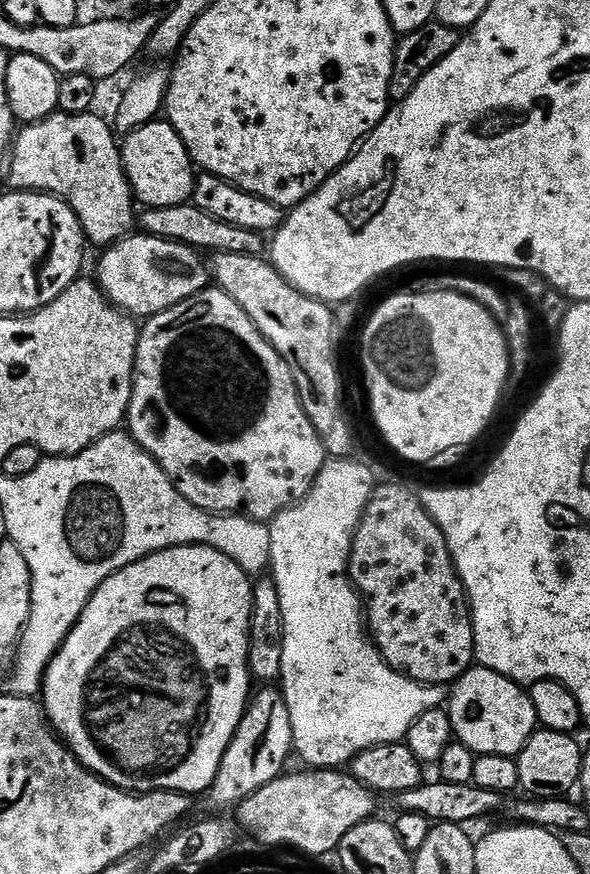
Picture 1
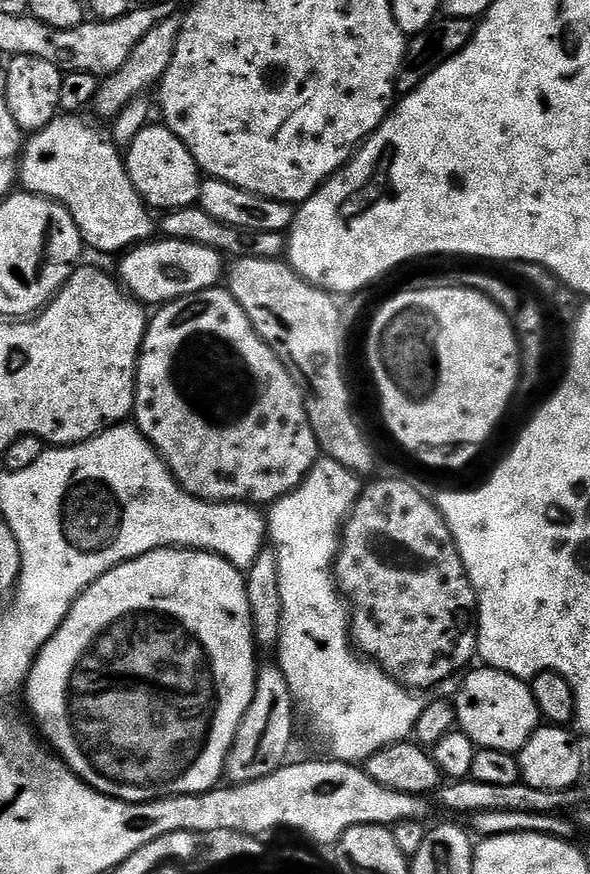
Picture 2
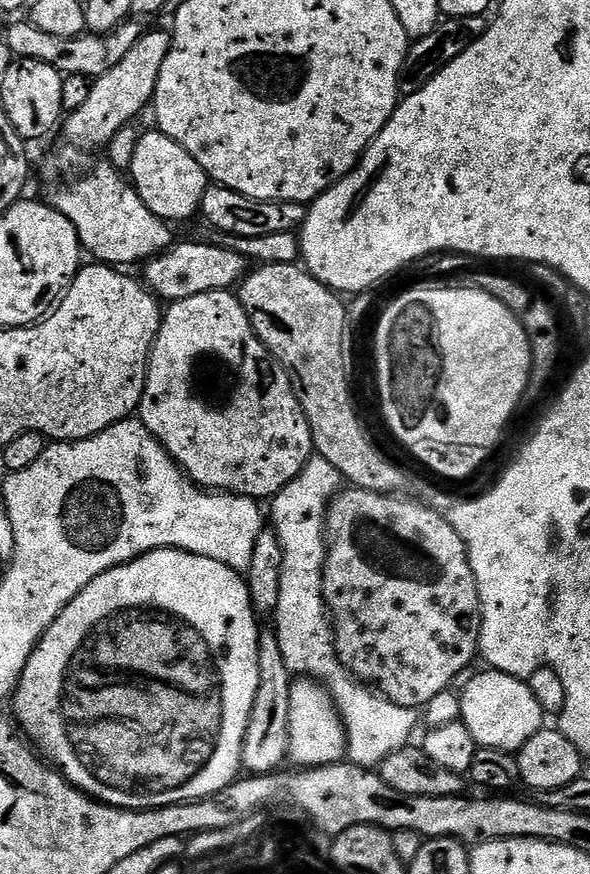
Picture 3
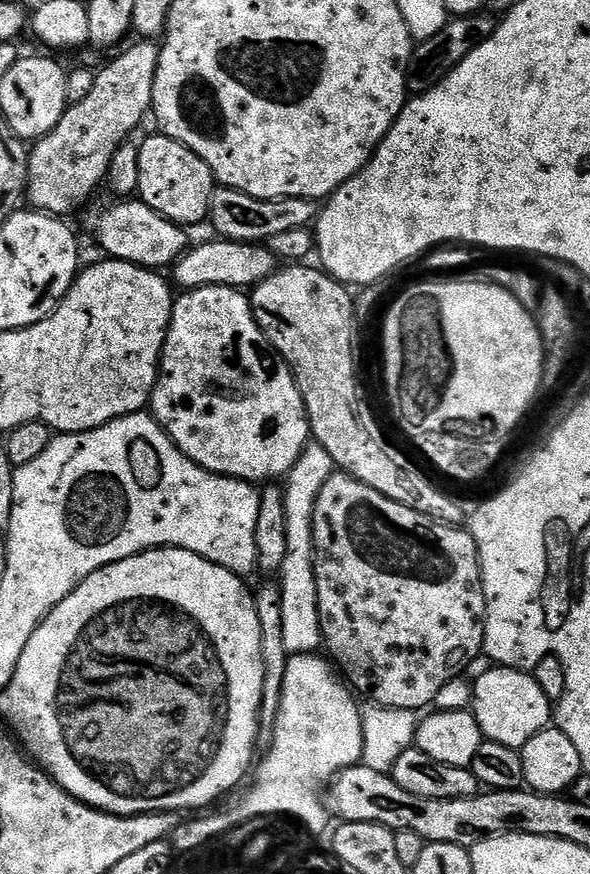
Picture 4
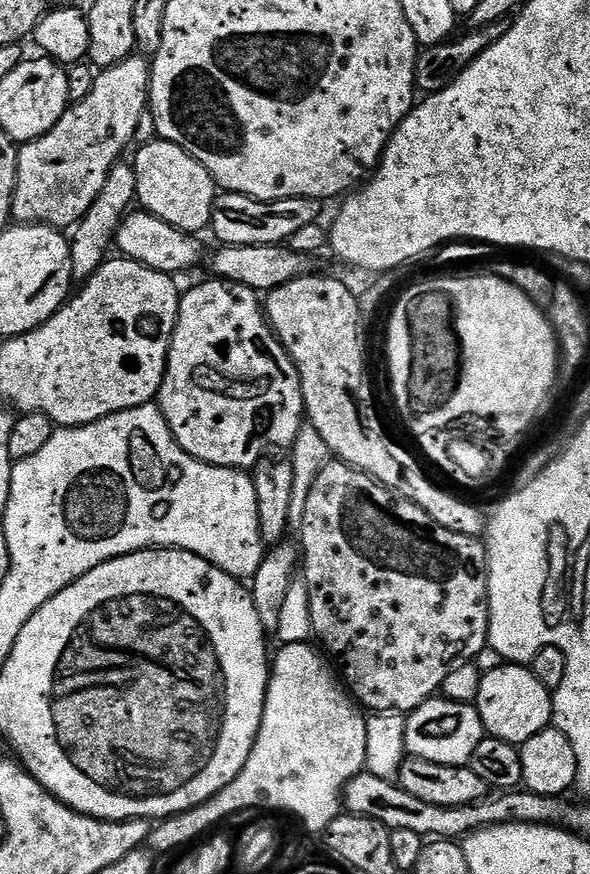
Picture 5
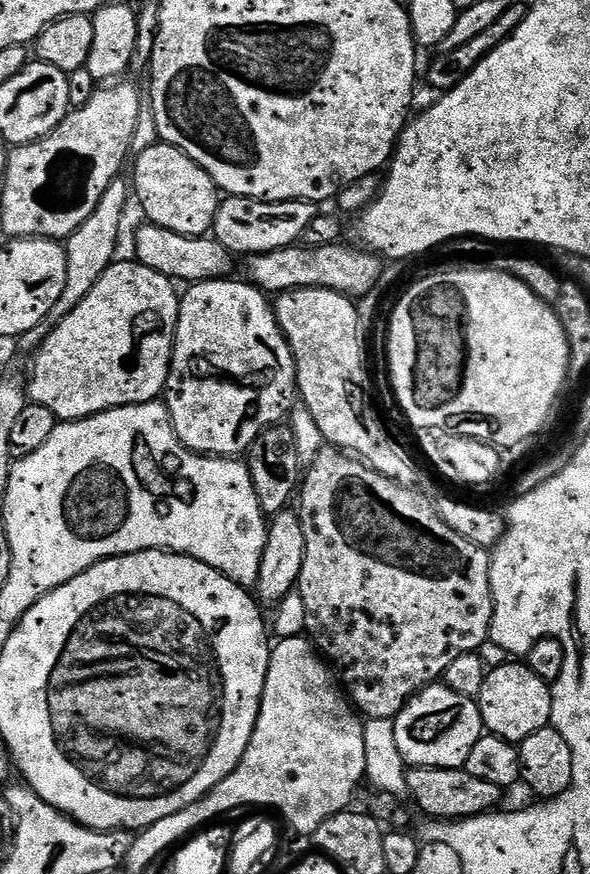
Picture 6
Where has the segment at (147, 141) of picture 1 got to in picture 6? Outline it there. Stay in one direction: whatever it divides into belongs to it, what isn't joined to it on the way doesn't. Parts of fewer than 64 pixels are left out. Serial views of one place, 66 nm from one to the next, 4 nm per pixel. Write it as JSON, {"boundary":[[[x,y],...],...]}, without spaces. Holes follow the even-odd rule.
{"boundary":[[[155,142],[136,160],[136,184],[134,180],[134,200],[140,203],[140,208],[144,211],[143,219],[150,224],[157,224],[166,230],[174,230],[174,234],[183,236],[206,236],[212,232],[212,223],[216,217],[216,211],[220,205],[222,196],[216,184],[194,162],[183,152],[173,146],[163,142]]]}

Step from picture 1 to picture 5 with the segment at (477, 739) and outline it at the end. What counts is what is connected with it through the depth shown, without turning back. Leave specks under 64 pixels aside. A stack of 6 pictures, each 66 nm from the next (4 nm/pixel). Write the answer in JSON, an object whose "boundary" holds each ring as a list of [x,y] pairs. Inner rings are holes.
{"boundary":[[[511,662],[499,666],[481,675],[474,703],[491,739],[519,746],[552,724],[553,693],[534,678],[531,667]]]}

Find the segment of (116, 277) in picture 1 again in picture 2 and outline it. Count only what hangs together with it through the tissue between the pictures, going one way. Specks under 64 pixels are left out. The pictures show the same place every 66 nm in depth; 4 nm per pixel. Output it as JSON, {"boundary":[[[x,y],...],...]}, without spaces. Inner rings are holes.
{"boundary":[[[156,238],[129,248],[119,260],[119,283],[145,306],[172,304],[183,296],[193,296],[202,290],[210,290],[217,287],[226,276],[225,257],[218,250],[194,246],[194,242]]]}

